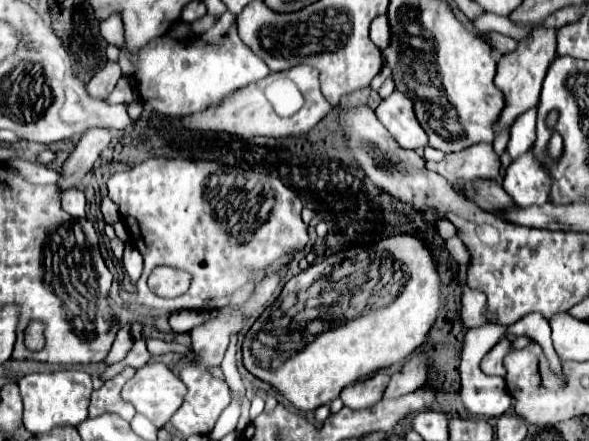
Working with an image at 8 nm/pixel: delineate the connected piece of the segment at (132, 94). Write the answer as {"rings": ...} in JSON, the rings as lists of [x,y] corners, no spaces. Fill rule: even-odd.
{"rings":[[[121,77],[119,83],[115,85],[115,89],[103,99],[105,103],[131,103],[139,99],[139,94],[136,87],[136,82],[133,78]],[[135,84],[135,86],[133,85]]]}

